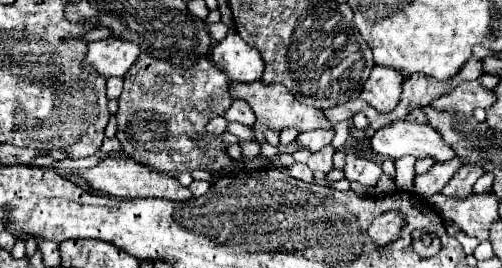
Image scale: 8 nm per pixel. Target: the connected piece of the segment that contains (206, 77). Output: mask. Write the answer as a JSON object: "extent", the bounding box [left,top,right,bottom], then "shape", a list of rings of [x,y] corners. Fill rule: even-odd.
{"extent":[115,52,233,172],"shape":[[[143,52],[141,60],[131,68],[129,76],[125,76],[125,88],[119,96],[115,138],[121,142],[121,152],[137,164],[145,164],[157,172],[227,170],[233,162],[225,152],[227,142],[219,136],[209,136],[205,130],[211,118],[221,116],[231,106],[225,88],[227,76],[205,56],[183,70],[169,60],[157,60]],[[205,144],[209,144],[207,150]]]}

